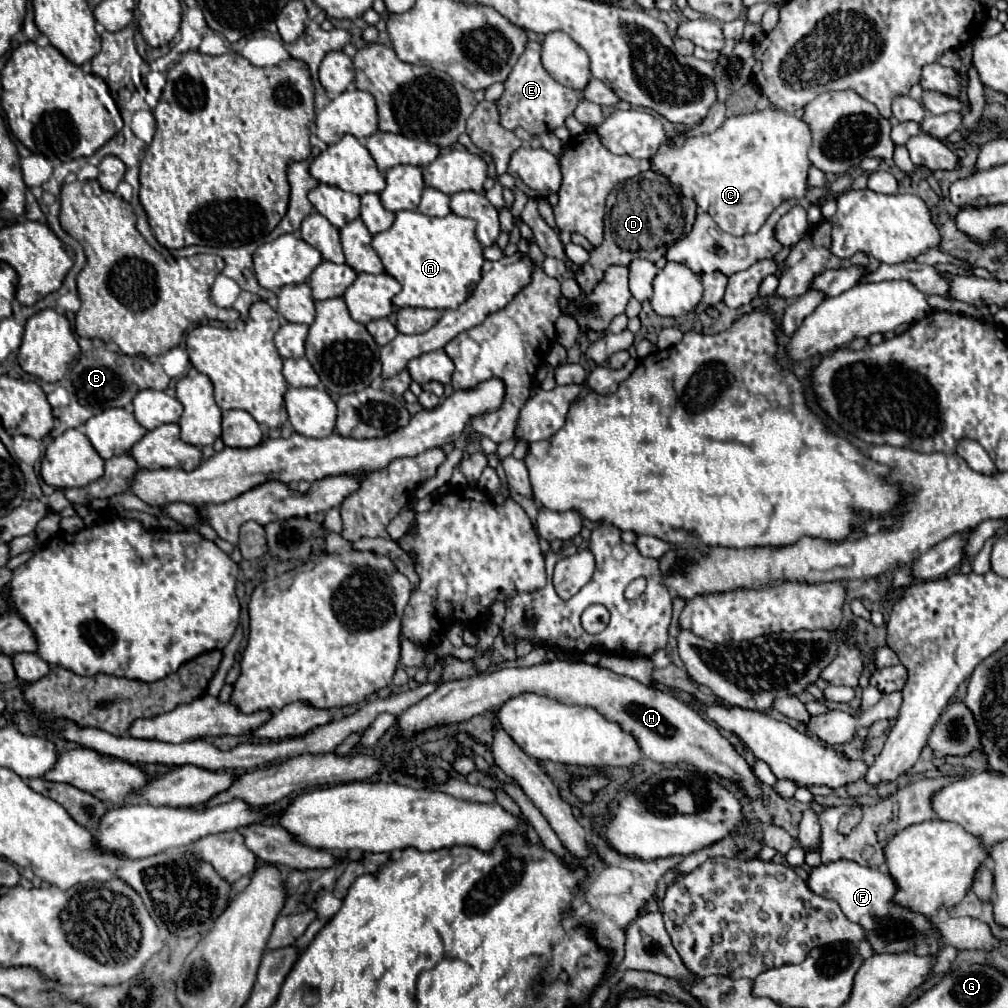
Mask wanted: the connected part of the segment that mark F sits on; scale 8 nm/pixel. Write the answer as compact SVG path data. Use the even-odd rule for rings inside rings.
M857 862L821 864L819 868L813 868L807 884L813 892L835 900L851 922L863 926L867 944L873 954L911 952L917 956L937 956L945 946L929 916L913 912L911 908L901 906L893 900L899 886L893 876L883 868L867 868L859 866Z

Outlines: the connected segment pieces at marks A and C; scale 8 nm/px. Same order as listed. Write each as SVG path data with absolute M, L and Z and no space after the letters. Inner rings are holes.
M417 210L397 212L393 226L375 234L371 246L379 254L385 272L401 284L401 292L393 298L397 308L457 308L481 280L485 258L481 260L483 250L475 238L475 222L471 218L459 218L457 214L433 218Z
M767 108L763 112L731 116L715 132L687 136L681 146L669 146L667 138L661 144L659 152L651 158L651 170L665 176L673 186L679 186L681 194L695 200L695 204L705 210L723 232L745 236L757 232L783 200L805 198L807 170L811 166L807 158L809 148L811 130L807 130L807 124L801 118L783 110Z

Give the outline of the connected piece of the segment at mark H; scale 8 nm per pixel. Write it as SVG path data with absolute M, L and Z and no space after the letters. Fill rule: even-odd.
M557 660L557 662L545 662L545 664L529 666L529 668L503 668L487 676L467 676L461 680L443 682L433 694L423 698L423 702L399 714L399 728L403 736L411 736L415 732L421 732L433 726L465 722L525 692L541 694L541 696L567 702L567 704L595 706L605 718L611 718L613 722L619 722L625 730L631 730L643 754L651 758L653 762L671 764L671 766L685 762L685 764L695 766L699 772L715 772L723 778L731 778L739 782L741 788L747 790L751 798L759 798L761 794L755 782L755 774L747 766L747 762L719 734L719 730L711 726L711 722L703 720L685 702L657 688L643 686L641 682L635 682L633 678L615 674L599 666L589 666L585 662L569 664L569 662Z

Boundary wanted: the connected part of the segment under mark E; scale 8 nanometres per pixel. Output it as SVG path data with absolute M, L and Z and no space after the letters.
M527 42L525 52L519 56L517 64L505 80L505 92L499 98L497 106L501 112L501 122L507 130L515 130L521 126L529 132L537 132L535 136L539 136L543 132L555 130L557 126L563 126L565 118L573 114L577 102L581 100L579 94L579 90L555 82L541 64L541 44Z

